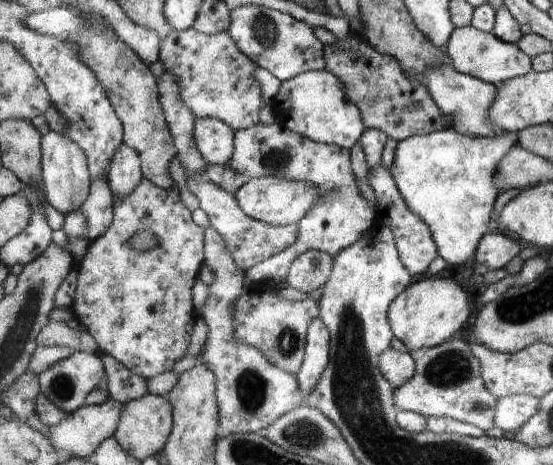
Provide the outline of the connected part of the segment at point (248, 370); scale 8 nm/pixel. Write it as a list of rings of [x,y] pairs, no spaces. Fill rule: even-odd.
[[[212,226],[206,230],[206,266],[215,274],[210,292],[200,313],[208,327],[206,349],[200,357],[203,365],[214,371],[221,437],[234,433],[263,433],[277,419],[306,402],[295,375],[278,368],[266,354],[238,338],[236,306],[245,292],[246,272],[238,266],[223,236]]]

